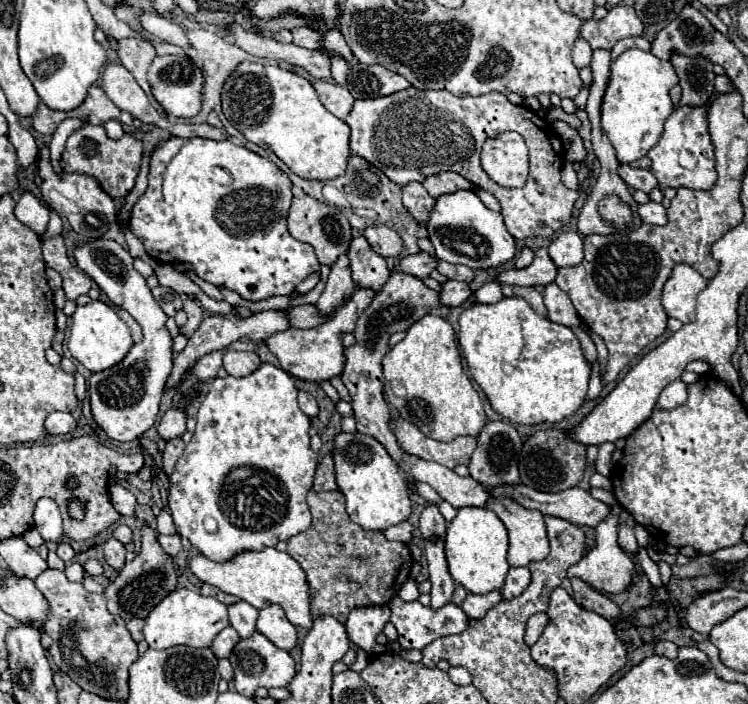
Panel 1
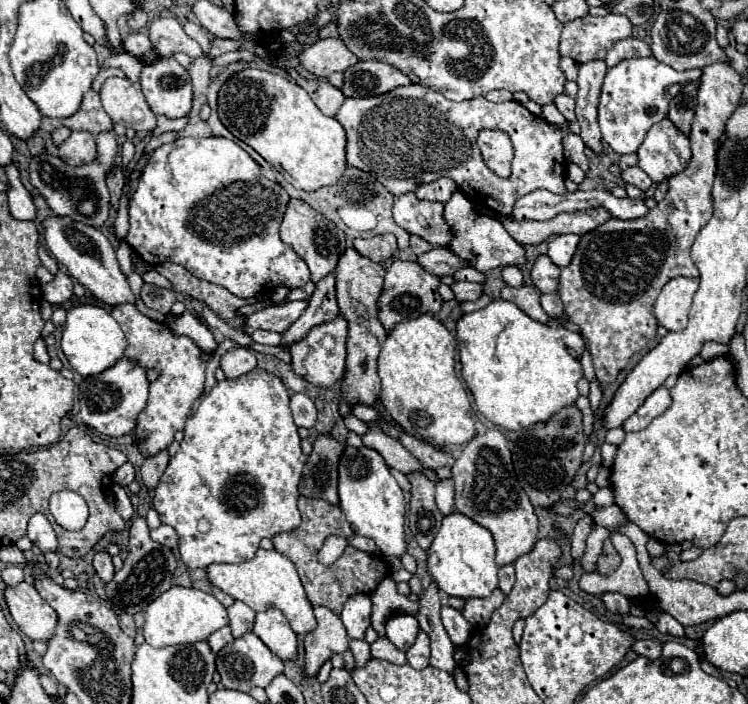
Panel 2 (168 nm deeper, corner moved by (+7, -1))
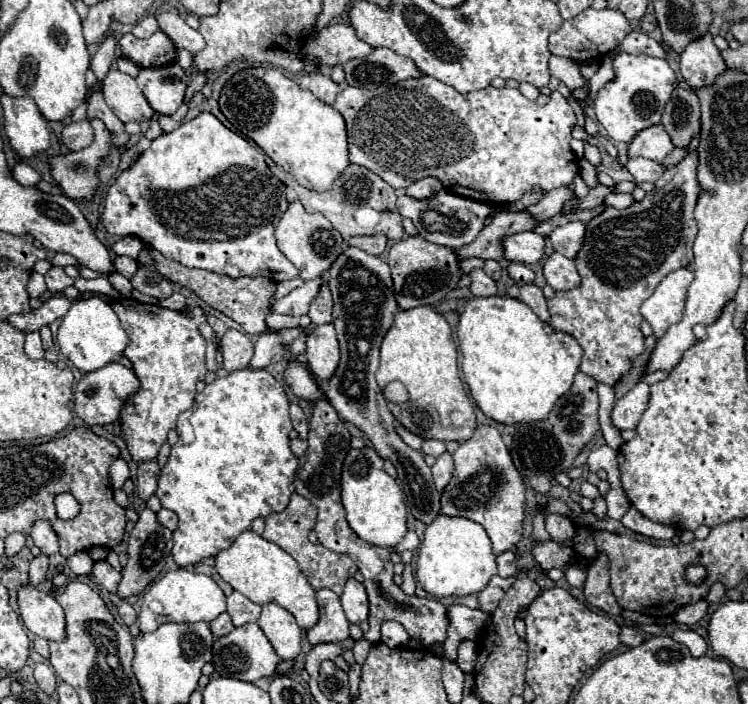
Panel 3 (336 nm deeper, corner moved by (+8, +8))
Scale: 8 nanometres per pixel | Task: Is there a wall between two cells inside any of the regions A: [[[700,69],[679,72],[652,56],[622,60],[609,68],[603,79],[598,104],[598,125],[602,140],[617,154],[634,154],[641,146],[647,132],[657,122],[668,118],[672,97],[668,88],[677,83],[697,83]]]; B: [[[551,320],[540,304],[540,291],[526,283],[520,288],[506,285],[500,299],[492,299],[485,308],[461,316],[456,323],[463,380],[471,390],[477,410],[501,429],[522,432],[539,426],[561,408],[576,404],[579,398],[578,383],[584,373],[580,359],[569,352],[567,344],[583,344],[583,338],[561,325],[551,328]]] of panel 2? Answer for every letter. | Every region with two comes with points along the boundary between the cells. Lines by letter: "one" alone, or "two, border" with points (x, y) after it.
A: one
B: two, border (500, 299), (512, 301), (528, 315), (542, 323), (550, 323)

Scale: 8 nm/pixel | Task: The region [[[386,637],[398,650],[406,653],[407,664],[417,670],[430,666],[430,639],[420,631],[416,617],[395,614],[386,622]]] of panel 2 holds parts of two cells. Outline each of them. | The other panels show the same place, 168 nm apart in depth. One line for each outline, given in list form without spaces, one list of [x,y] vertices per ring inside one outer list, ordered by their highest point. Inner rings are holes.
[[[395,614],[386,622],[386,637],[398,650],[407,653],[413,646],[420,626],[416,617],[408,614]]]
[[[425,632],[417,633],[413,646],[406,653],[407,664],[417,670],[430,666],[430,639]]]

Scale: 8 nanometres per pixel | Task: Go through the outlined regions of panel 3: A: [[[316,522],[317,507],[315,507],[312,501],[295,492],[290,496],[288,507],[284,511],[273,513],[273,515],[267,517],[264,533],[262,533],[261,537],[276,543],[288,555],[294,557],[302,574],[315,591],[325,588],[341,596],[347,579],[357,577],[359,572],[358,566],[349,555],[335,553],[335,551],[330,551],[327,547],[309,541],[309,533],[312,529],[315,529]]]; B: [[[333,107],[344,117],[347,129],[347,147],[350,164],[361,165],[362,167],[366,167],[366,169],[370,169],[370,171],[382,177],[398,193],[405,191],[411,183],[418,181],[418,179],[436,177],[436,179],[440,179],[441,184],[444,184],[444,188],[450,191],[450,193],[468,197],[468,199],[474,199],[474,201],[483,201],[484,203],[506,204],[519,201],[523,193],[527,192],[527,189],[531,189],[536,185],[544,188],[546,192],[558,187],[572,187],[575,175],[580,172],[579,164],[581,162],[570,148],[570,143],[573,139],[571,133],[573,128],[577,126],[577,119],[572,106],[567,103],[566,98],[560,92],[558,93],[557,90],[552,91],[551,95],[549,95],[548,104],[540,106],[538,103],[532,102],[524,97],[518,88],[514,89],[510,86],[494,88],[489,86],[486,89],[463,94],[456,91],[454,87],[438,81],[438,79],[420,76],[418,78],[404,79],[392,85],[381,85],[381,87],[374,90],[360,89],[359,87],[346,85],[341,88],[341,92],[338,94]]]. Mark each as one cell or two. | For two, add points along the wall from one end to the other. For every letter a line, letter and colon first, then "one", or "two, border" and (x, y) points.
A: one
B: one

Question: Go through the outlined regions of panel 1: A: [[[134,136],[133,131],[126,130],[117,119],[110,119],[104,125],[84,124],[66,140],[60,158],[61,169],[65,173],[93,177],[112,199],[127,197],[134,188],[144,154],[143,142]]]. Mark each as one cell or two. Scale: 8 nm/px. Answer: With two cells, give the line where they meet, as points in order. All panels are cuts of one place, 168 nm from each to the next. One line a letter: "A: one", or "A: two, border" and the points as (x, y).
A: two, border (103, 125), (106, 133), (112, 138), (118, 138), (126, 131)

